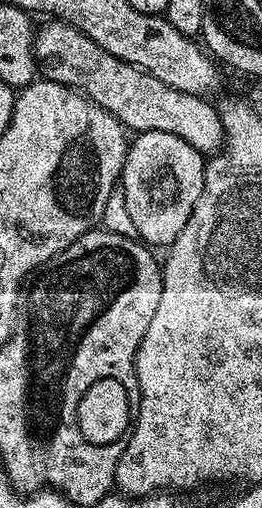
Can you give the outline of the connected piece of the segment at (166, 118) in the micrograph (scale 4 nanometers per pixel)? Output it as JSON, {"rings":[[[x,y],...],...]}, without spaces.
{"rings":[[[49,18],[35,28],[36,62],[43,78],[53,79],[80,91],[87,99],[106,109],[125,129],[132,133],[157,131],[174,133],[182,137],[186,145],[198,149],[200,154],[211,157],[224,145],[224,126],[219,110],[208,104],[207,98],[199,95],[187,95],[166,81],[158,81],[149,71],[130,65],[114,53],[106,53],[86,33],[74,29],[60,19]]]}

